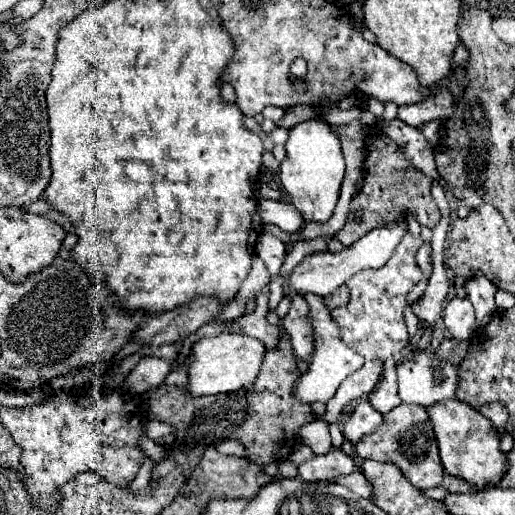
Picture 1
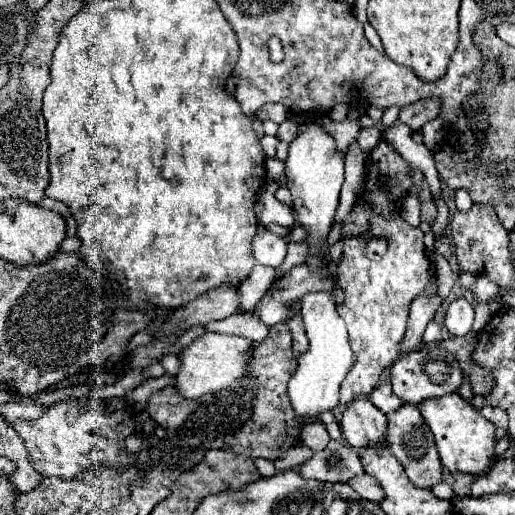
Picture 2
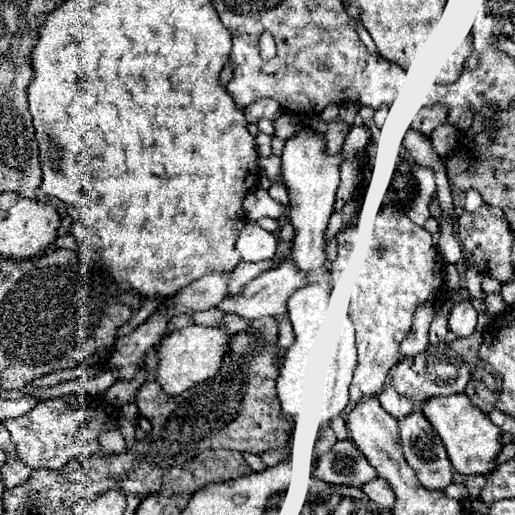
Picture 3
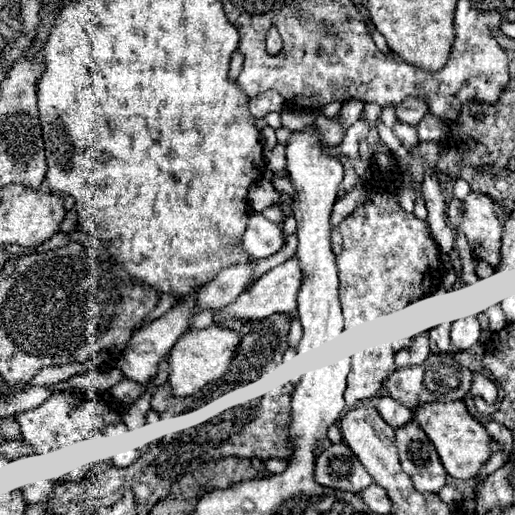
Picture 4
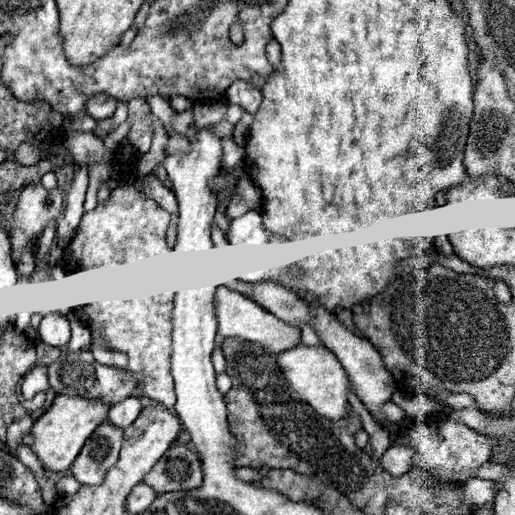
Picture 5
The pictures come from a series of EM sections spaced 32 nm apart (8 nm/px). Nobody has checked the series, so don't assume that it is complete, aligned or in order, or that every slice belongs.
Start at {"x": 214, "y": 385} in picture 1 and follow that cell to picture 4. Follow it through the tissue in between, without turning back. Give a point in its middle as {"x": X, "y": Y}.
{"x": 203, "y": 356}

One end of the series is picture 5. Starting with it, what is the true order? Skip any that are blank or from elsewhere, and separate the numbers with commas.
5, 4, 3, 2, 1

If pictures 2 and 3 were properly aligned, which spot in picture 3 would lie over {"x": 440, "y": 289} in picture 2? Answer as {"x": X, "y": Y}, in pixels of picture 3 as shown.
{"x": 444, "y": 290}

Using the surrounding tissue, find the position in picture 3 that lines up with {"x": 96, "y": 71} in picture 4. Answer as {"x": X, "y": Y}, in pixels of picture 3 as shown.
{"x": 85, "y": 74}

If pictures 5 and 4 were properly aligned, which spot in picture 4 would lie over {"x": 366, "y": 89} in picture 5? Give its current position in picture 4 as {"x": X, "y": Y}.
{"x": 145, "y": 92}

